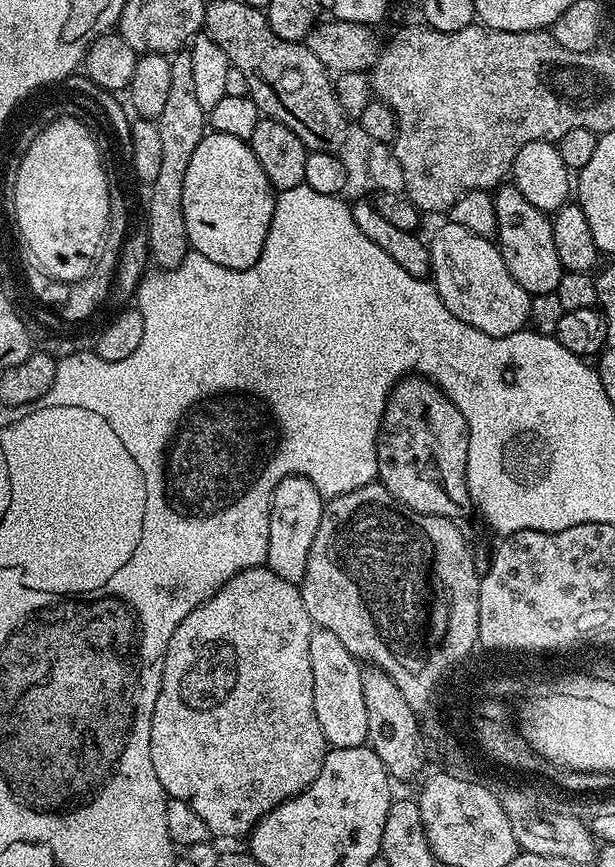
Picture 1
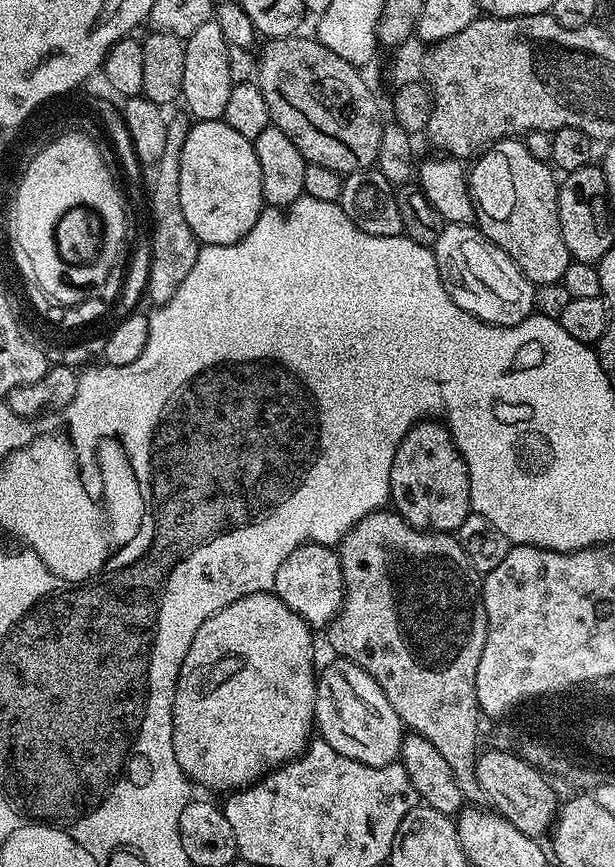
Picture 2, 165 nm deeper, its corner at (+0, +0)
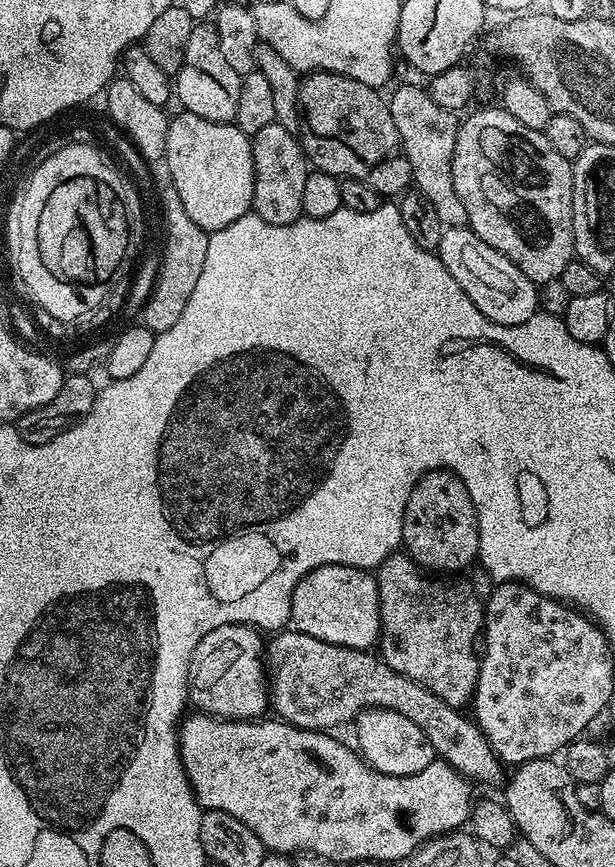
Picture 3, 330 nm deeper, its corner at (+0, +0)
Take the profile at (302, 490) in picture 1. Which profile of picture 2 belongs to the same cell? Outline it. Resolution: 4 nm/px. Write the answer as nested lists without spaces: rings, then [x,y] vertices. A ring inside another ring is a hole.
[[[299,544],[278,570],[274,594],[313,629],[331,624],[344,607],[344,575],[339,551],[327,544]]]

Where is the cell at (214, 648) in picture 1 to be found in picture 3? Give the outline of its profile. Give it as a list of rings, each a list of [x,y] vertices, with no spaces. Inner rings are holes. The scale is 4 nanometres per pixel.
[[[227,624],[210,630],[198,642],[188,667],[188,699],[193,709],[222,720],[254,720],[270,708],[270,681],[266,675],[266,640],[246,624]]]

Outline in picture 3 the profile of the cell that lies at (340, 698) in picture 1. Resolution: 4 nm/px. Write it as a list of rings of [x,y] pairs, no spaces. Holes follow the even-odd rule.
[[[365,708],[354,721],[356,727],[356,744],[361,756],[371,768],[385,772],[391,776],[418,774],[418,770],[426,770],[432,760],[437,759],[434,746],[430,746],[430,738],[410,722],[410,718],[402,718],[394,710],[385,708]]]

